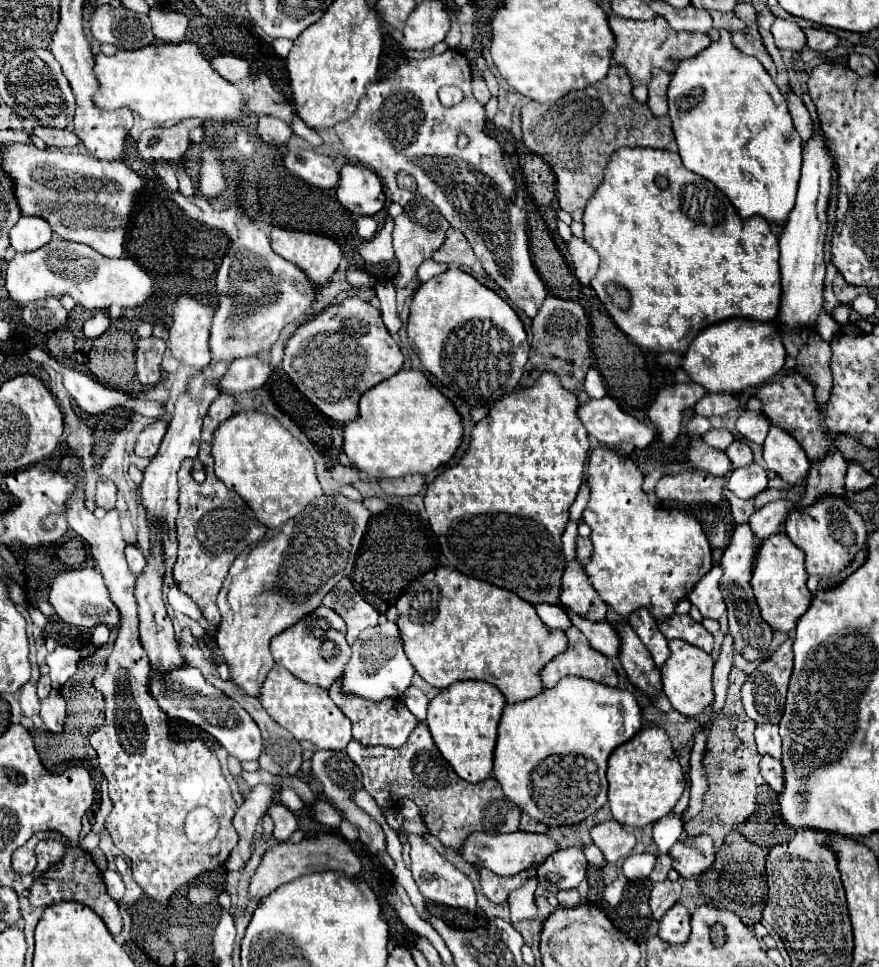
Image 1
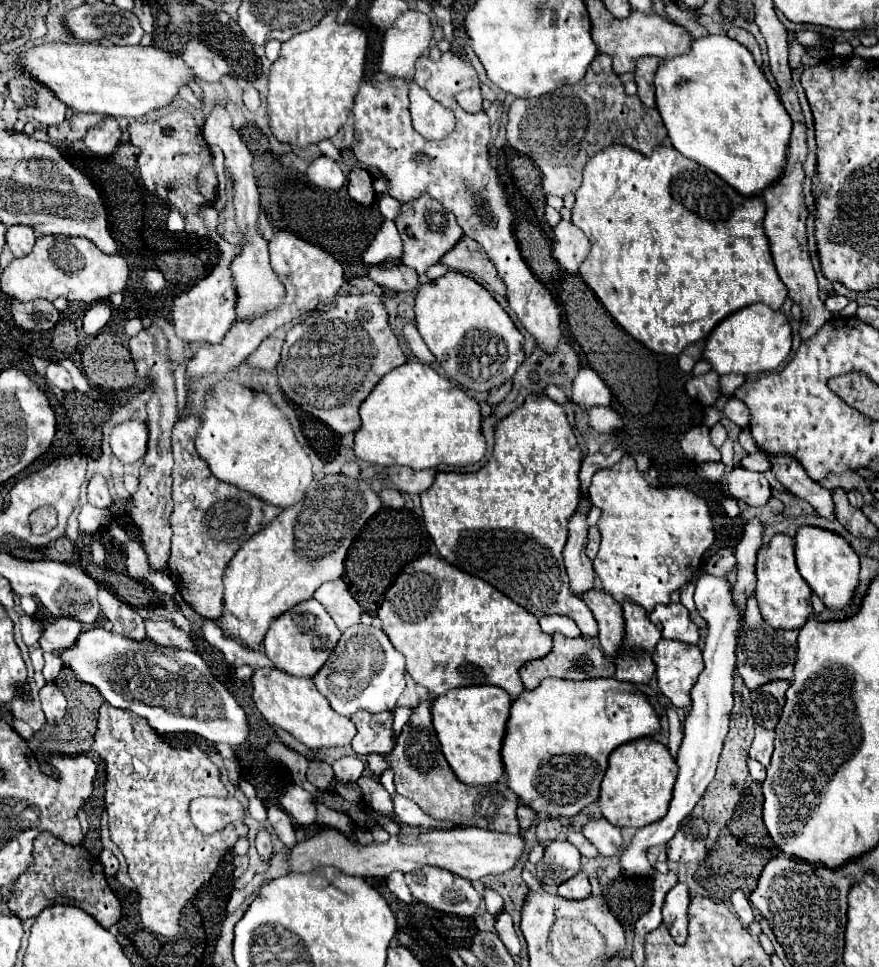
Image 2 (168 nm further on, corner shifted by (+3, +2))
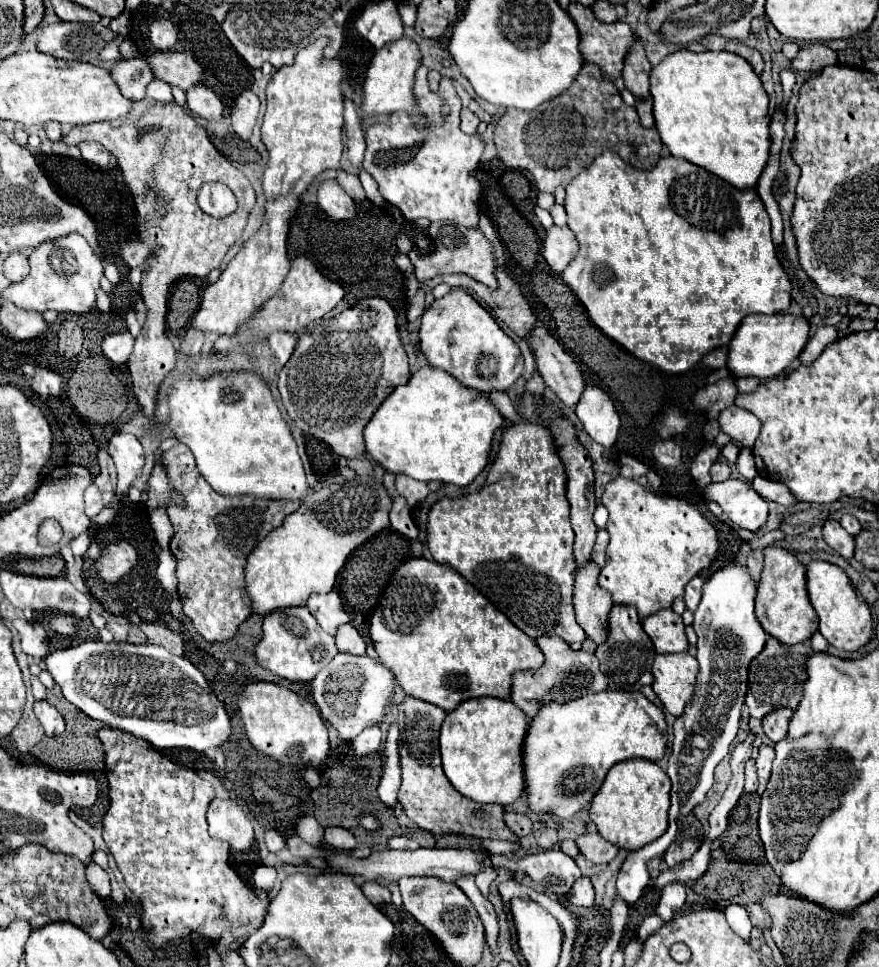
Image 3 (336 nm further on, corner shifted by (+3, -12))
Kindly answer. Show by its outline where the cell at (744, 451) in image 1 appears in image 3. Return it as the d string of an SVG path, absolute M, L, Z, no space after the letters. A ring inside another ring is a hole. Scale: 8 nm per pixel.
M756 476L754 478L754 490L764 496L766 500L772 500L776 504L782 504L786 508L798 504L798 500L794 498L794 494L788 490L788 486L784 486L782 482L774 482L774 480L768 480L768 478L760 478Z

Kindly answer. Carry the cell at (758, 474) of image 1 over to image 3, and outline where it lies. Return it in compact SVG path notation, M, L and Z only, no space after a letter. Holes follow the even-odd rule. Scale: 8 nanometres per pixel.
M724 480L704 488L706 498L720 504L724 514L744 530L758 532L768 518L766 500L744 480Z

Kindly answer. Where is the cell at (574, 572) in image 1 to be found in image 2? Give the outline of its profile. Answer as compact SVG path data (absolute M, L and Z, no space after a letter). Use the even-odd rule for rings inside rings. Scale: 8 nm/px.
M580 500L578 510L568 522L568 542L564 548L564 564L570 578L570 590L576 596L582 596L584 592L594 588L594 568L590 558L586 556L586 512L590 508L590 500Z

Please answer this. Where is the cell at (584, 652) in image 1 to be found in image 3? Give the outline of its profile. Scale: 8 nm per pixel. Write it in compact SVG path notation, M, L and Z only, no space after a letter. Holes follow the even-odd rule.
M544 636L536 640L538 648L544 654L544 664L538 670L518 670L512 674L512 692L510 700L528 716L534 718L540 710L540 706L546 706L550 702L570 702L574 698L592 694L592 692L602 692L606 690L606 678L598 670L598 662L594 654L582 652L582 650L572 650L562 638L556 636Z

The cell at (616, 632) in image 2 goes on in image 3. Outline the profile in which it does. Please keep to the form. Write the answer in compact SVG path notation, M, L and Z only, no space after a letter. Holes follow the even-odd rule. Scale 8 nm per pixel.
M588 560L586 566L576 570L576 582L574 582L574 610L576 620L584 628L584 632L598 644L604 642L604 624L608 620L608 610L612 608L612 598L608 590L602 590L598 586L600 568L596 562Z

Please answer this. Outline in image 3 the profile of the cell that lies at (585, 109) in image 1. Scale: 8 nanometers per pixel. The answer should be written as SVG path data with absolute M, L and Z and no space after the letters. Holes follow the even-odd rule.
M584 62L572 86L556 98L524 112L508 108L494 128L498 158L512 170L530 172L540 192L554 192L580 174L602 150L616 150L638 170L650 170L662 150L656 128L644 130L632 106L626 106L614 82L602 78L596 64ZM576 112L582 118L576 118Z

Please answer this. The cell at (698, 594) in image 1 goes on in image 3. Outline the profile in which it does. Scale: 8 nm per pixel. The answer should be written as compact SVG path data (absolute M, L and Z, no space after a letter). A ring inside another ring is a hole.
M728 562L724 568L714 572L702 586L702 600L698 610L694 612L692 624L698 636L696 660L700 664L700 674L696 678L694 696L690 698L682 716L674 720L674 742L666 770L672 780L670 826L658 840L640 848L638 852L632 852L624 862L616 880L616 890L620 898L628 904L634 904L640 898L644 886L650 880L646 860L662 856L664 850L670 846L672 838L676 836L676 816L690 814L694 806L704 802L704 796L714 782L714 768L730 752L730 744L736 738L740 708L744 704L748 688L748 666L764 650L764 644L768 640L768 634L754 614L754 598L756 580L750 576L746 564L740 562ZM690 734L700 734L704 740L708 740L708 744L690 746L686 742Z

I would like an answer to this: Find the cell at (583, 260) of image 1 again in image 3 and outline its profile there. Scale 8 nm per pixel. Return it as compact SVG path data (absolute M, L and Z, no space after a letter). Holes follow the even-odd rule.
M552 226L550 230L546 230L542 242L542 254L556 274L564 272L568 262L576 256L576 250L578 250L578 242L568 226L564 228Z

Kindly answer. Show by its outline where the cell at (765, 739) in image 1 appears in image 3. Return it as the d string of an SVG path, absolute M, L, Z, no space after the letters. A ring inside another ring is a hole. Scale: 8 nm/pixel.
M760 746L758 758L756 758L756 768L758 768L758 794L766 790L766 784L770 780L770 770L772 770L772 760L774 760L774 748L770 746Z

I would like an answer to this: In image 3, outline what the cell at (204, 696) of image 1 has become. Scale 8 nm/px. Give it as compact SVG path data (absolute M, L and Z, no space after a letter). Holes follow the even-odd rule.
M84 642L66 650L54 650L46 656L46 670L62 688L64 698L82 710L86 716L104 722L110 728L120 728L138 738L148 740L154 748L190 748L204 752L226 742L232 734L230 718L222 702L214 696L202 672L186 658L174 656L162 646L154 644L128 644L128 642Z

